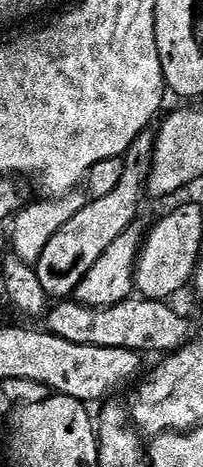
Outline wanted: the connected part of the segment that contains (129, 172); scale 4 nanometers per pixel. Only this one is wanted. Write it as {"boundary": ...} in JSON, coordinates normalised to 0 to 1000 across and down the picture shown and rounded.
{"boundary":[[[719,281],[685,287],[635,321],[606,330],[606,377],[552,405],[547,418],[424,428],[389,460],[369,460],[369,469],[345,469],[335,478],[310,478],[310,486],[291,486],[271,503],[251,503],[251,520],[212,529],[212,546],[172,570],[192,606],[212,606],[212,623],[232,623],[251,640],[355,638],[389,606],[409,606],[409,589],[448,580],[448,570],[507,548],[507,537],[527,537],[547,518],[581,503],[606,503],[606,495],[626,495],[626,486],[680,471],[675,454],[695,448],[695,428],[719,428],[724,422],[768,304],[768,283]]]}

